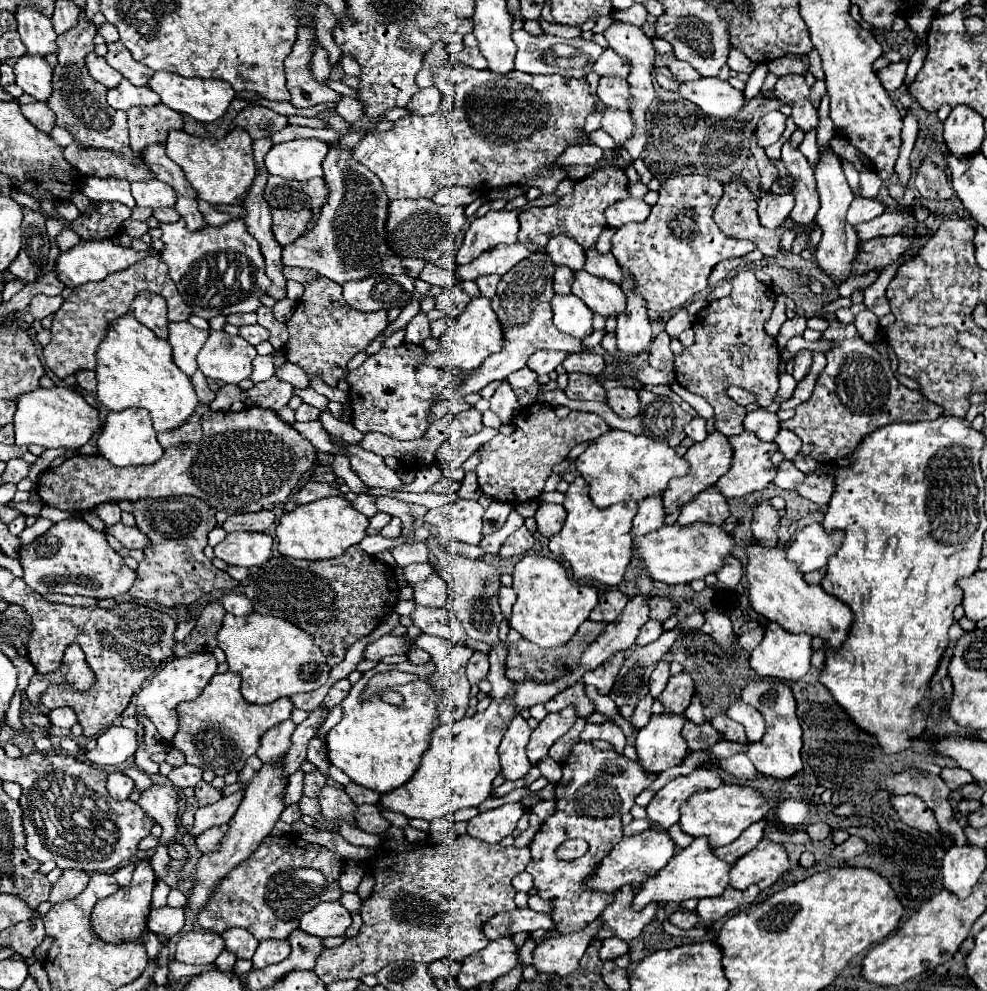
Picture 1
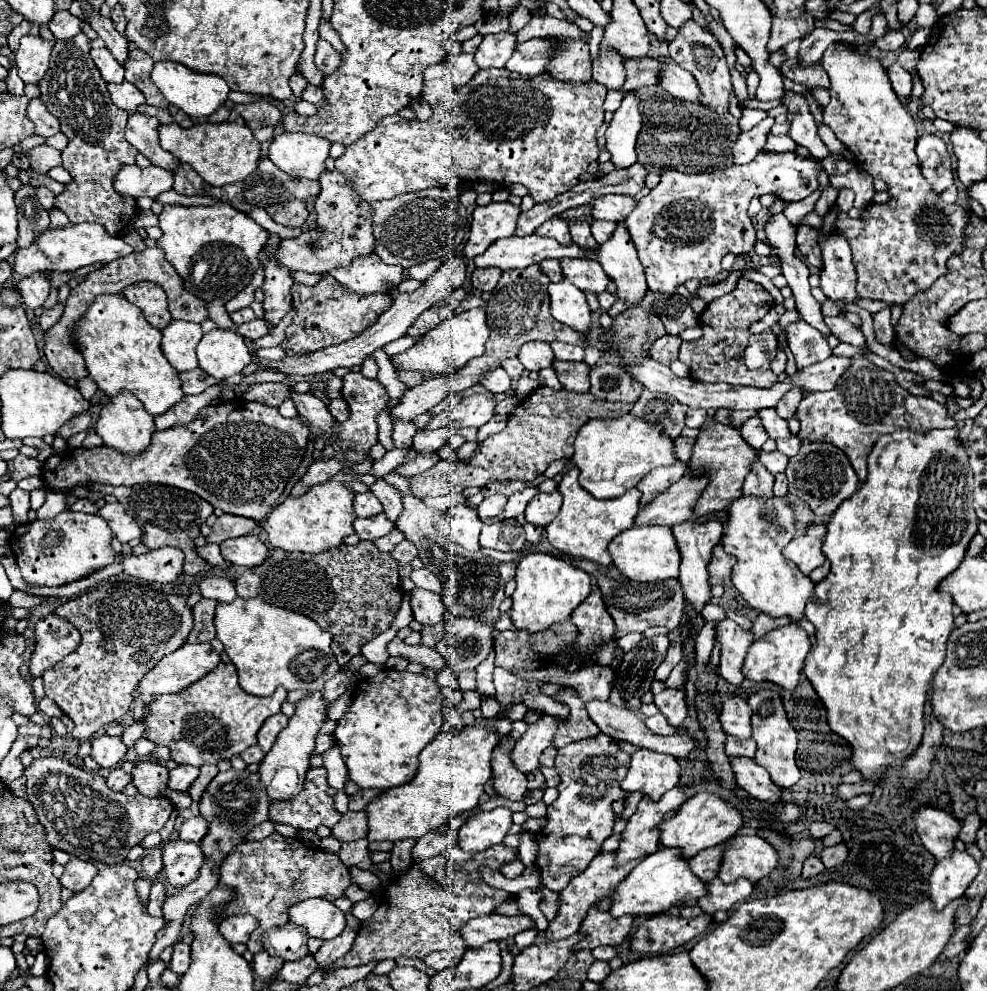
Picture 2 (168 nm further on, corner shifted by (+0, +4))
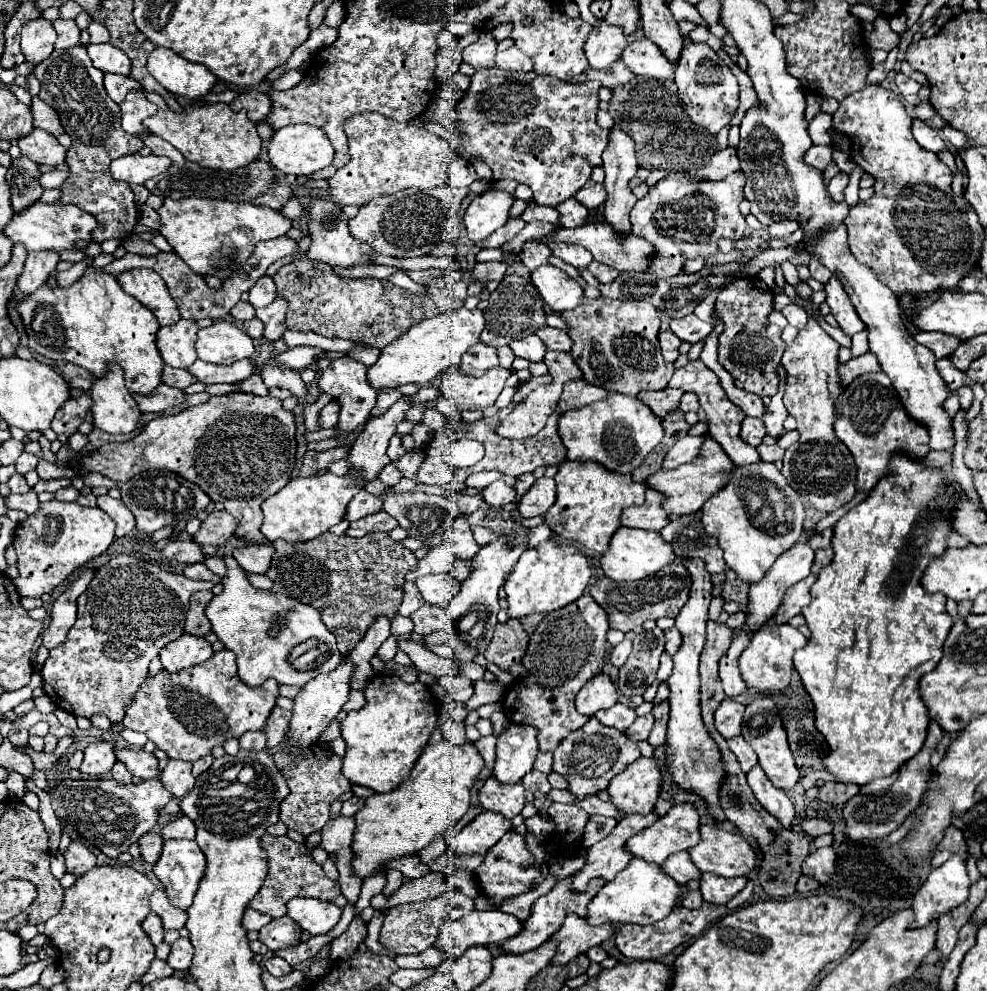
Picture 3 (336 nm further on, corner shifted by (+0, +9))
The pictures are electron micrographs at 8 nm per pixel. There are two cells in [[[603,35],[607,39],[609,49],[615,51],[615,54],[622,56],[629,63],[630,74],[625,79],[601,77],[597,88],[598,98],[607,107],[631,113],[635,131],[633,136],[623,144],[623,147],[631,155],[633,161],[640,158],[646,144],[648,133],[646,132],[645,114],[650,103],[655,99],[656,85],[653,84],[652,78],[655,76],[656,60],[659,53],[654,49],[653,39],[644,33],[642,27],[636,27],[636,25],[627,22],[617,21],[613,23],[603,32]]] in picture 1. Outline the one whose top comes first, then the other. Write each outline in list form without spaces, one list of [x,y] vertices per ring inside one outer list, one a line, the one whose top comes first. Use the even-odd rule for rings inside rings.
[[[617,21],[613,23],[606,31],[603,32],[604,37],[607,39],[607,43],[610,50],[615,51],[615,54],[622,56],[626,59],[630,66],[630,74],[627,76],[627,83],[630,84],[631,94],[633,95],[633,103],[631,103],[630,113],[631,119],[635,124],[635,131],[633,136],[626,140],[623,147],[631,155],[631,160],[639,159],[644,150],[647,132],[645,114],[655,99],[655,86],[652,82],[653,76],[655,76],[656,60],[658,59],[658,51],[654,49],[652,44],[653,39],[648,37],[642,30],[642,27],[636,27],[627,22]]]
[[[601,77],[599,80],[597,88],[599,100],[602,100],[607,107],[630,112],[633,95],[627,78]]]

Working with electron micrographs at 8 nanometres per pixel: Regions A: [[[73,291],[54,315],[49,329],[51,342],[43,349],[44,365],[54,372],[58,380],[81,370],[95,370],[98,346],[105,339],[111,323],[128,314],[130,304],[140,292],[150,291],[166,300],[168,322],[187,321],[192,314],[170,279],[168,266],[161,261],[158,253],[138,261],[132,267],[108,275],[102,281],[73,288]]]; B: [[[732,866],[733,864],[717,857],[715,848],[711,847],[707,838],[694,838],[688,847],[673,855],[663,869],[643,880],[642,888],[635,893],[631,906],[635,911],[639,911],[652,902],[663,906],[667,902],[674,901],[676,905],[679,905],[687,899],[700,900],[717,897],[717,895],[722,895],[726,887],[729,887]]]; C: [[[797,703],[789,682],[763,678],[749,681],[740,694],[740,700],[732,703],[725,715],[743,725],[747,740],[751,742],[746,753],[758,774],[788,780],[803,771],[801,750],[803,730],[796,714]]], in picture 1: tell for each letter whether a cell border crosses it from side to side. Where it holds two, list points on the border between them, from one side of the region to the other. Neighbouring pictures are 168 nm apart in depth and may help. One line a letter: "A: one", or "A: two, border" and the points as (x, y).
A: one
B: one
C: two, border (739, 700), (753, 706), (761, 714), (765, 724), (765, 732), (756, 741), (751, 742)

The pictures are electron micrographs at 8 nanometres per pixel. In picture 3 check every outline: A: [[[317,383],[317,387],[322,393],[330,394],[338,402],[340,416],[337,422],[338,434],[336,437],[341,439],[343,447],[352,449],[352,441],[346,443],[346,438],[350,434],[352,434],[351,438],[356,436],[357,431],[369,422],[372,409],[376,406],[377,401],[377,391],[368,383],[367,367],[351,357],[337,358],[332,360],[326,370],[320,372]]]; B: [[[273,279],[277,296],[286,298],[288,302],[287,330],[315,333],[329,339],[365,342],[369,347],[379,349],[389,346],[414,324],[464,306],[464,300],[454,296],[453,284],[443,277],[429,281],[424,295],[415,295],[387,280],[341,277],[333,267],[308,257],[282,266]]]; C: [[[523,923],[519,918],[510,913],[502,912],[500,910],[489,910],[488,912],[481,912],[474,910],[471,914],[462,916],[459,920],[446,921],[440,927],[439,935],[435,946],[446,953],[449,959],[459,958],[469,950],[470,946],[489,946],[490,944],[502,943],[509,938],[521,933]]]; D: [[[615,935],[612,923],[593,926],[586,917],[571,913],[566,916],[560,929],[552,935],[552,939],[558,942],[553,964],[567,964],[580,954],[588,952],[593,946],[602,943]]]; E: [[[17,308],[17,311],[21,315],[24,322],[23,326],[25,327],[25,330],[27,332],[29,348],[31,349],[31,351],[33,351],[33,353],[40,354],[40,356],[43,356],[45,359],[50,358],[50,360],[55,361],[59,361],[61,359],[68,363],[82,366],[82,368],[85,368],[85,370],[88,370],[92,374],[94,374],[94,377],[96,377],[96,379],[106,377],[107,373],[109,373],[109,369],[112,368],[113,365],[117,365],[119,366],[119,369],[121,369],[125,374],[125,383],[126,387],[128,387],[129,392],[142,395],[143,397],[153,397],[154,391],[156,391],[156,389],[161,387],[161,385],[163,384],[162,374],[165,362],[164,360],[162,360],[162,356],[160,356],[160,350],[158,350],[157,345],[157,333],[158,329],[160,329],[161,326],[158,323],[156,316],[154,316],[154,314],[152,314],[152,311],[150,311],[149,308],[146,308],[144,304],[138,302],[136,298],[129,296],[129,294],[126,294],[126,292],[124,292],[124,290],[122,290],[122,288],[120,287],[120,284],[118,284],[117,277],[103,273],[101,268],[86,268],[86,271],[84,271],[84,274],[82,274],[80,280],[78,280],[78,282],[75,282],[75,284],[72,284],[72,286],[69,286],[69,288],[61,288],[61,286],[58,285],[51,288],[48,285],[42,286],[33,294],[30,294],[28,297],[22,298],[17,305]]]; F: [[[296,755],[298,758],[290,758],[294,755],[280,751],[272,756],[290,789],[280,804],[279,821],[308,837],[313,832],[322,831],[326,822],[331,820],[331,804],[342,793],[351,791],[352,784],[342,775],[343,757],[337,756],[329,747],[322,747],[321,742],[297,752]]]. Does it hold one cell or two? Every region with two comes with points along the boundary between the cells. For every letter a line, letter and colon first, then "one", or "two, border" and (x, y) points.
A: one
B: one
C: one
D: one
E: one
F: one

